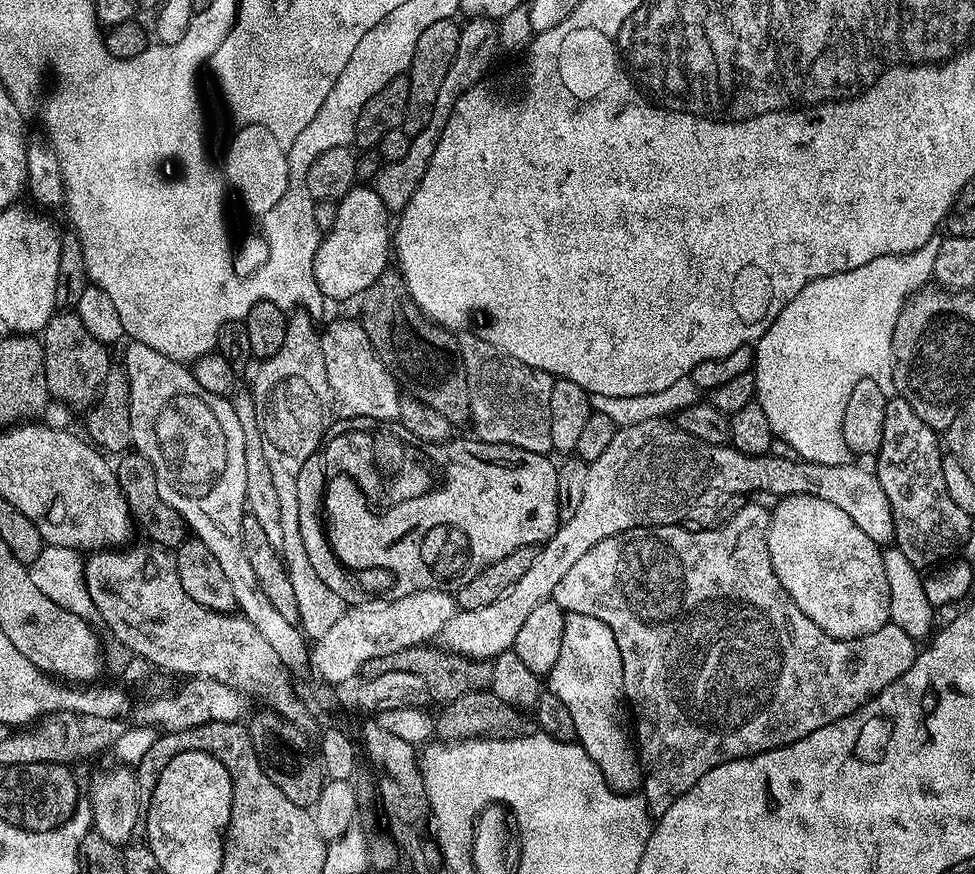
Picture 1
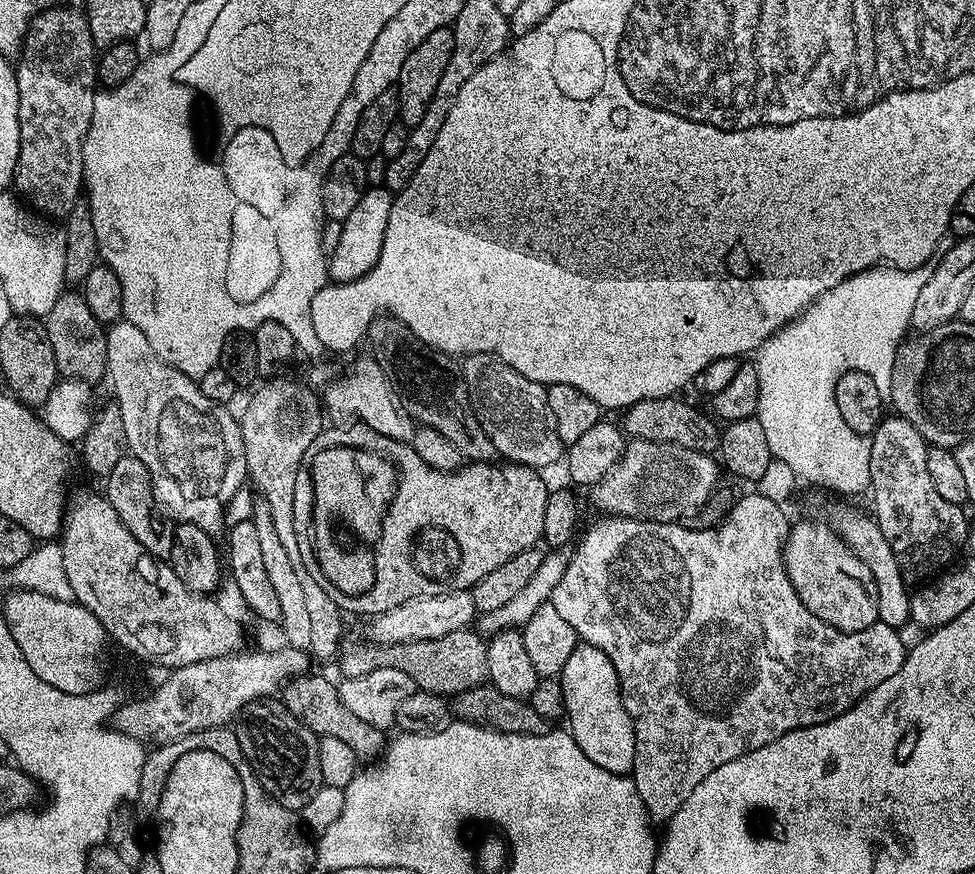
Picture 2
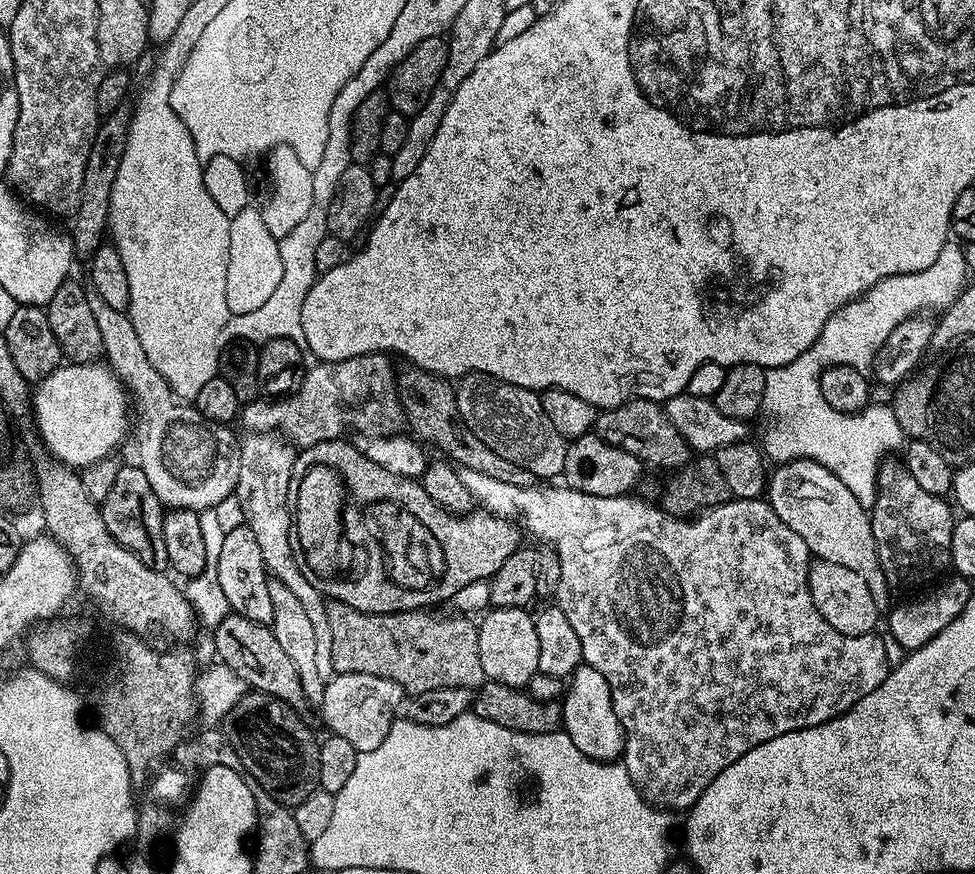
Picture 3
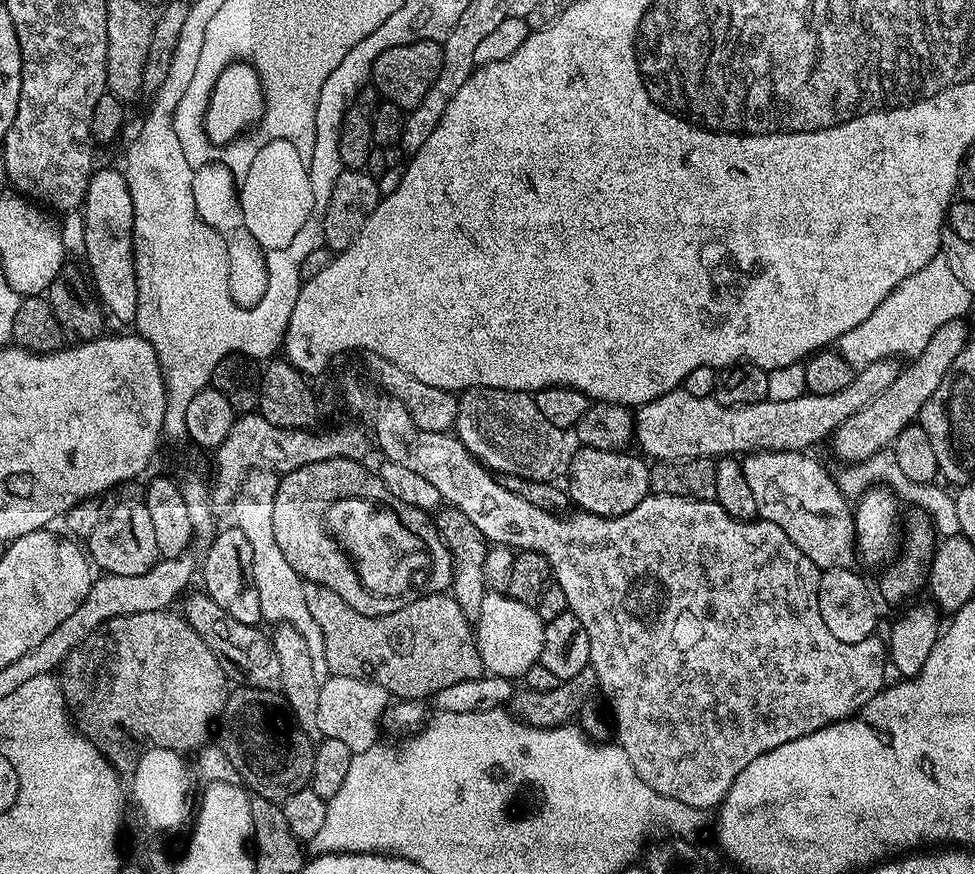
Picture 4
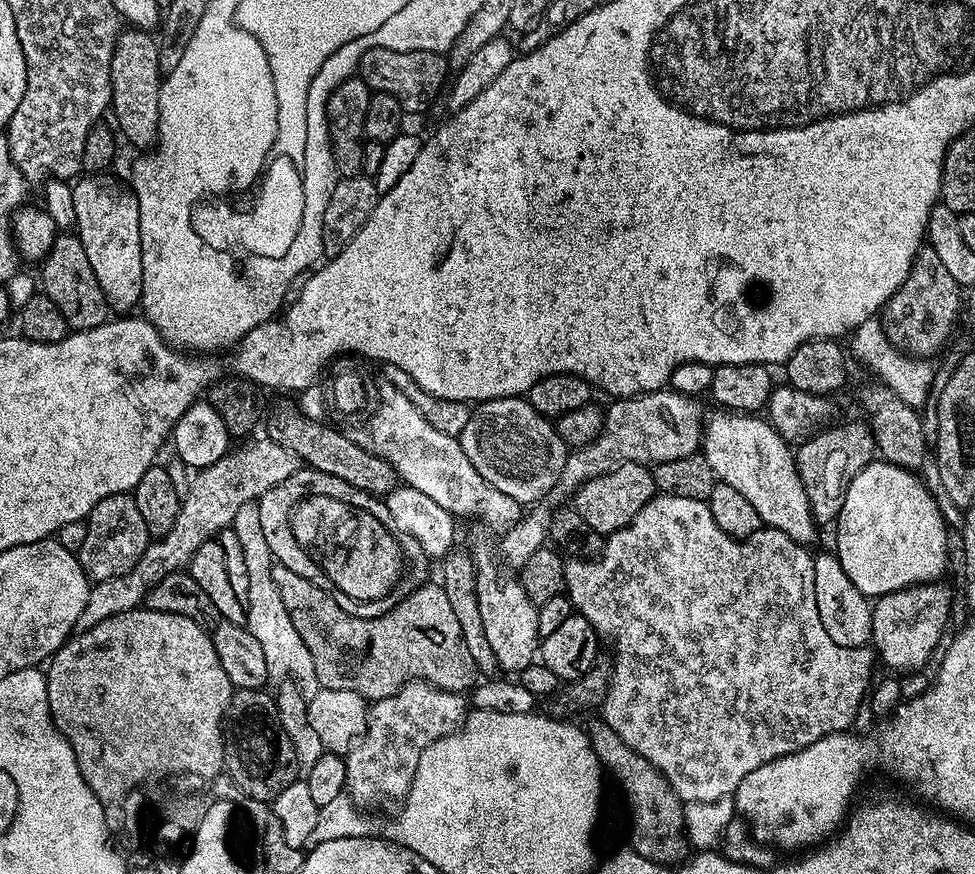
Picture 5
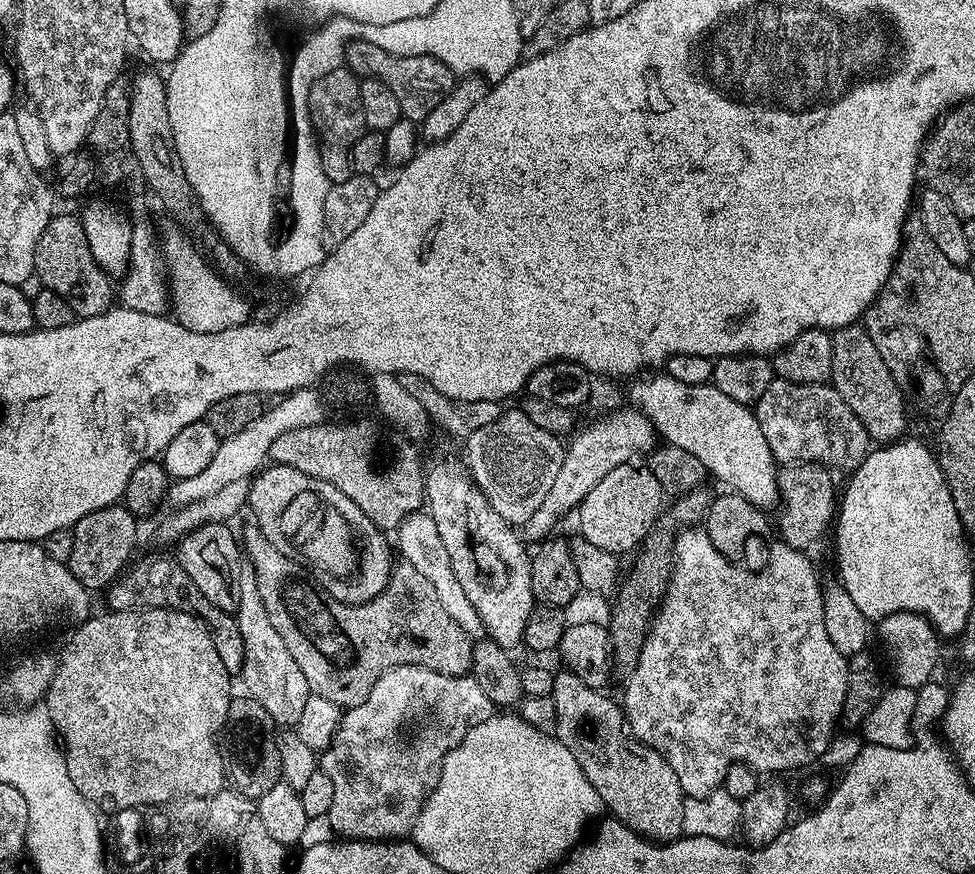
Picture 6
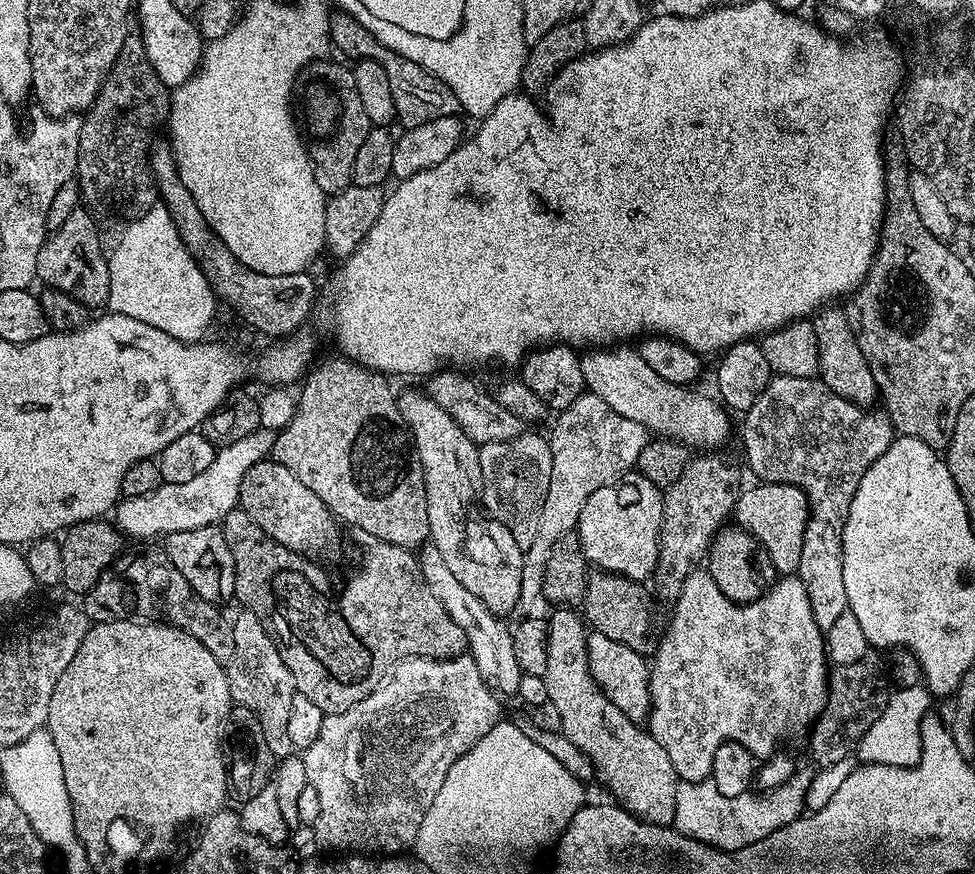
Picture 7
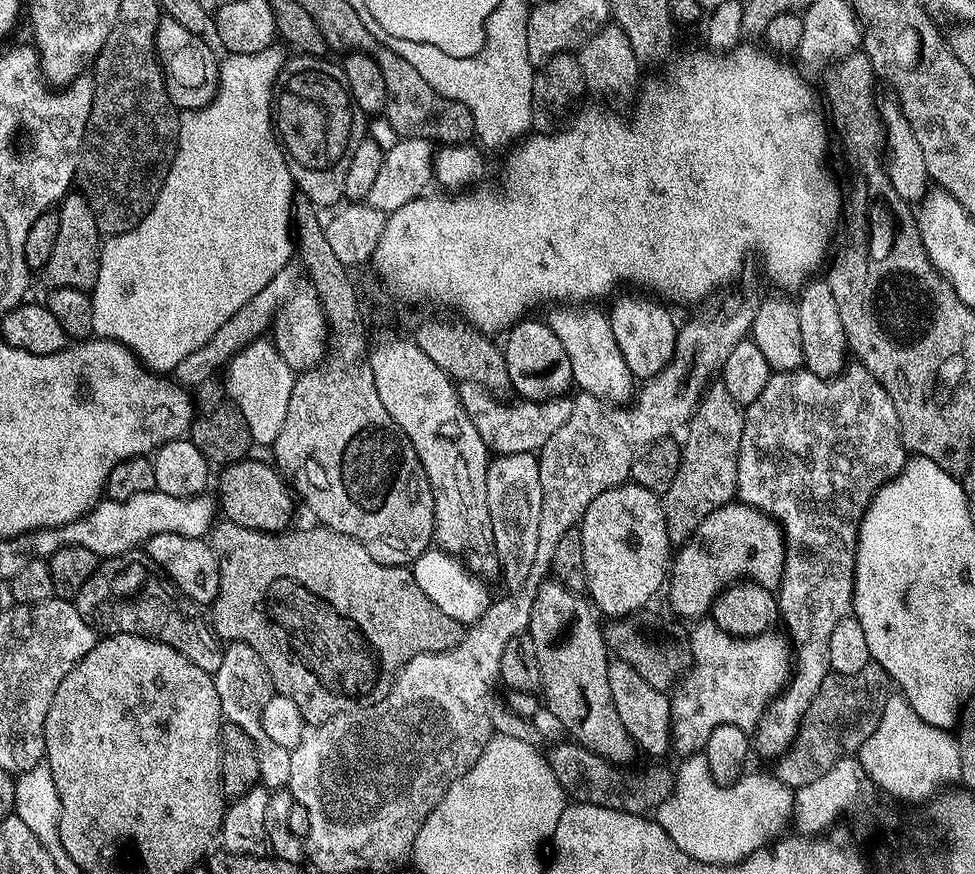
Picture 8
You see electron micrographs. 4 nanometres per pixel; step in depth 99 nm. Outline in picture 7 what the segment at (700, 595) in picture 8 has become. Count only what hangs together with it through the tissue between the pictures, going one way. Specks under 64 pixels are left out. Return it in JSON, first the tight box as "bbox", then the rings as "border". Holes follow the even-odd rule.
{"bbox":[734,483,810,574],"border":[[[757,483],[757,488],[745,487],[736,499],[734,519],[739,527],[747,532],[761,549],[768,551],[772,564],[777,568],[777,573],[792,574],[799,569],[800,555],[802,554],[802,542],[804,532],[808,529],[808,517],[810,515],[810,497],[803,488],[796,488],[793,484]]]}

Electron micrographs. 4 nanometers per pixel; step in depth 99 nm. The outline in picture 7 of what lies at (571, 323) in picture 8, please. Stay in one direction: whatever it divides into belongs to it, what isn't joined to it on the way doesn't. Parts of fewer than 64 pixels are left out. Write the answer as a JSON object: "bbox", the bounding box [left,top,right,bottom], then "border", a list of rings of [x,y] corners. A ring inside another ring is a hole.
{"bbox":[580,346,732,450],"border":[[[605,346],[585,351],[580,356],[580,369],[587,391],[602,398],[622,418],[638,422],[657,437],[678,440],[692,450],[720,450],[732,432],[729,409],[715,395],[695,396],[685,385],[658,378],[643,355],[632,346]]]}

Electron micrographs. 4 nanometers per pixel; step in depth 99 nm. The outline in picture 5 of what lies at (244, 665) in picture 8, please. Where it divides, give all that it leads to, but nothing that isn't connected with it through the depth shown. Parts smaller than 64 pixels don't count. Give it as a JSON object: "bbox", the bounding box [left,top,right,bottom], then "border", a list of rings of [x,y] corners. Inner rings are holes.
{"bbox":[230,503,321,697],"border":[[[255,503],[241,506],[238,514],[234,514],[230,527],[238,538],[238,546],[242,546],[242,558],[246,558],[246,578],[250,578],[246,627],[254,638],[258,638],[258,646],[262,646],[262,658],[266,660],[268,675],[273,681],[283,676],[293,676],[297,680],[293,681],[305,697],[313,696],[321,688],[314,674],[314,658],[310,658],[306,642],[302,642],[298,630],[294,630],[294,622],[282,602],[282,594],[278,594],[278,586],[272,577],[274,557],[266,542],[266,534],[262,534],[259,507]]]}

